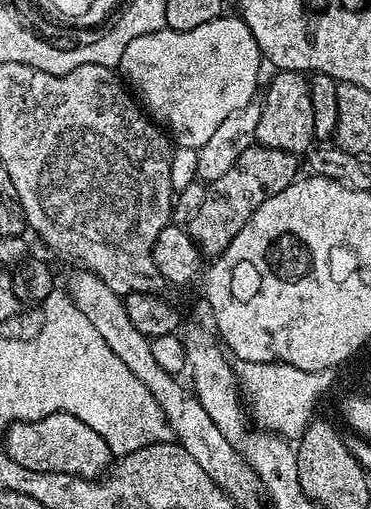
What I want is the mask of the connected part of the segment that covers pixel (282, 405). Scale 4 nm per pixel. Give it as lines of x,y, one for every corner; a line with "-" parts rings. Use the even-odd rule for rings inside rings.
245,361
239,366
238,381
243,392
248,392
256,404
255,424
261,430
271,431
295,443
313,420
308,409
311,409
312,401
320,402
320,397
327,392
332,373
311,374
281,361

